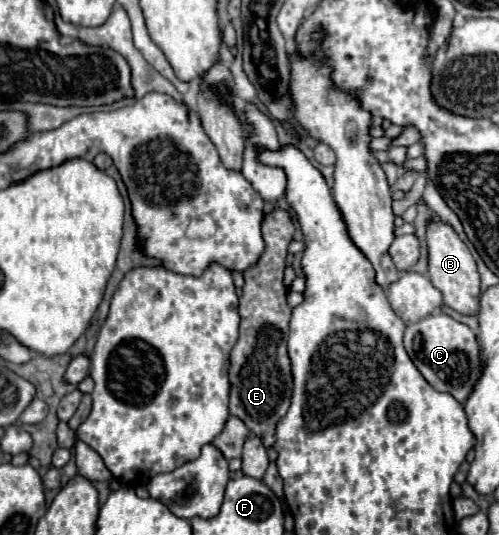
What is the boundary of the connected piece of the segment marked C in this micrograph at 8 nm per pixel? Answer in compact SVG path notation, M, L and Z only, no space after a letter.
M436 312L414 324L408 324L404 332L404 348L414 366L420 370L420 374L436 390L452 394L458 402L464 402L468 398L468 394L480 378L482 358L476 334L466 324L454 320L448 314Z

